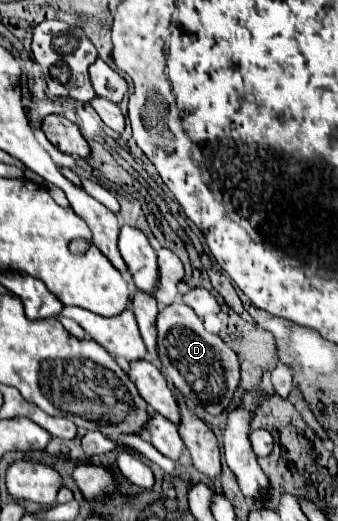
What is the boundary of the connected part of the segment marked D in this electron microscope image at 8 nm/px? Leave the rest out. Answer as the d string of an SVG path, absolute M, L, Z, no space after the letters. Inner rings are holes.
M194 288L188 294L184 294L184 302L174 302L170 306L164 306L158 314L158 302L144 292L136 292L132 308L150 358L158 360L158 352L160 352L160 370L164 372L168 384L176 386L184 394L184 382L188 382L192 392L198 394L200 402L210 414L222 414L234 402L232 398L240 380L240 366L236 354L218 336L210 334L204 328L202 320L198 318L204 314L220 312L220 304L216 296L206 288ZM156 316L158 316L158 336L156 336Z

